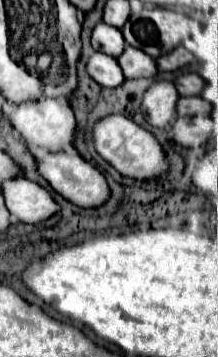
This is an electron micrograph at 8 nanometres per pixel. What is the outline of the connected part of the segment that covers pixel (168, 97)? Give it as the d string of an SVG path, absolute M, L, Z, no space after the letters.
M155 81L143 97L143 111L147 113L147 123L159 129L169 129L175 121L177 101L179 93L171 81Z

